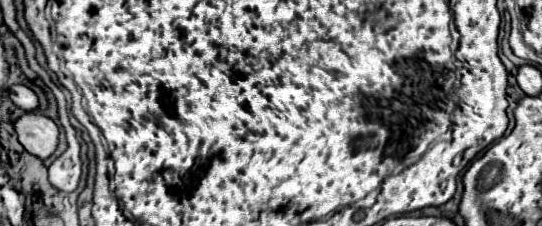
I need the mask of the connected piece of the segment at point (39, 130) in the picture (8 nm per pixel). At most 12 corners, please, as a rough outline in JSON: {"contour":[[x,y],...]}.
{"contour":[[24,113],[16,123],[22,147],[48,159],[60,127],[46,115]]}

